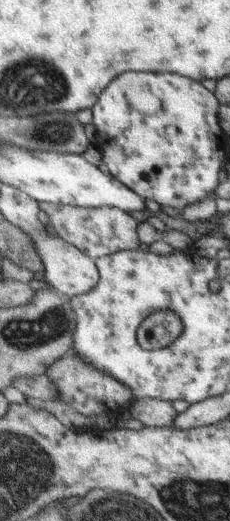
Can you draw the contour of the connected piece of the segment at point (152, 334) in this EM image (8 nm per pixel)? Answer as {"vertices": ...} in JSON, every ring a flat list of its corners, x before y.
{"vertices":[[158,310,150,314,139,331,139,340,148,351,157,351,170,346,182,336,182,320,172,310]]}

